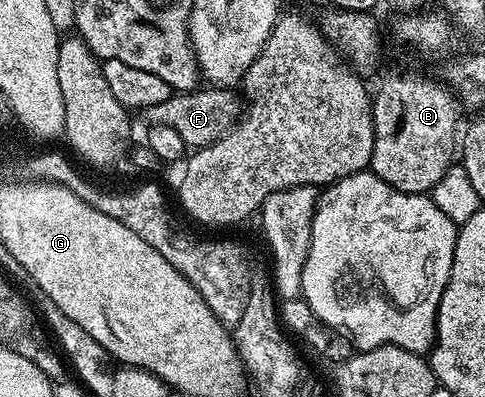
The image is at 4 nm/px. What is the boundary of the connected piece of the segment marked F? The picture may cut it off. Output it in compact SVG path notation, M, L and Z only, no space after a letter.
M201 86L191 92L177 92L170 94L163 102L144 109L143 116L146 125L162 124L175 130L175 134L183 138L186 149L210 148L222 140L243 115L242 97L238 93L237 97L233 91L229 86Z

